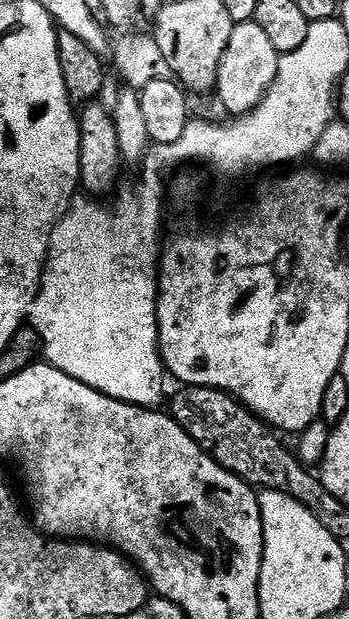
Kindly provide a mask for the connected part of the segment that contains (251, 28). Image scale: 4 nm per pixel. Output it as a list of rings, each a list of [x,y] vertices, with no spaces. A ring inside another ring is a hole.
[[[256,21],[234,24],[227,51],[223,51],[215,90],[215,97],[221,100],[222,107],[229,115],[250,113],[263,99],[263,95],[267,95],[279,69],[278,56],[275,46],[267,40],[263,27],[259,27]]]

